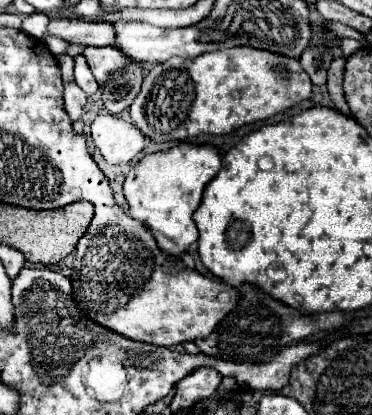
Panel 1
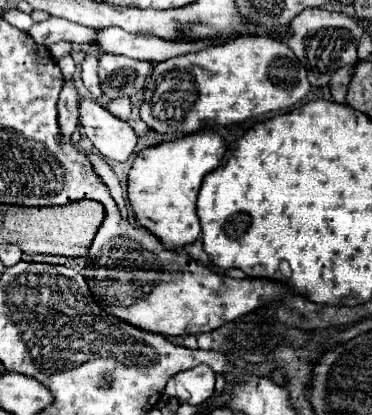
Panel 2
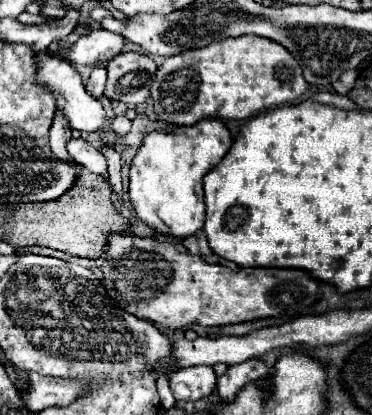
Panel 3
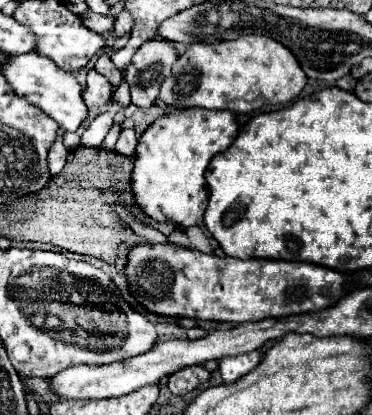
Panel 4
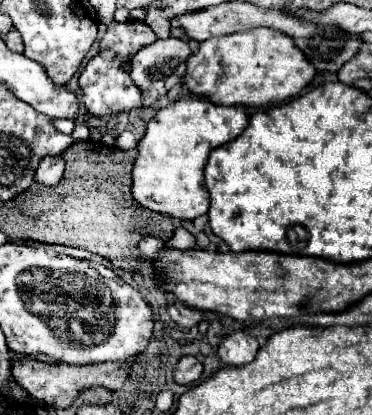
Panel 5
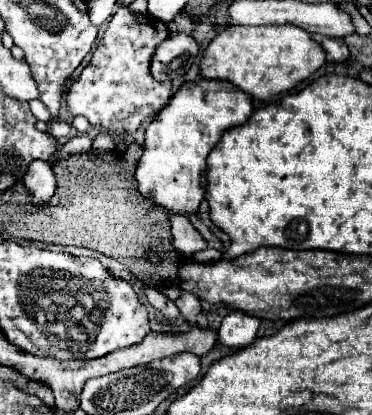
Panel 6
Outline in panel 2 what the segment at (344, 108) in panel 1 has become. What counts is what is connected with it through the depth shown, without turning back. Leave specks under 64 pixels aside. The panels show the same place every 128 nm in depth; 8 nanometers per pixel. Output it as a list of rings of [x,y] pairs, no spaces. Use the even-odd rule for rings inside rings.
[[[344,66],[344,68],[338,68],[336,74],[332,76],[332,80],[330,80],[330,92],[332,92],[334,102],[344,102],[344,96],[346,96],[352,72],[354,72],[354,66]]]

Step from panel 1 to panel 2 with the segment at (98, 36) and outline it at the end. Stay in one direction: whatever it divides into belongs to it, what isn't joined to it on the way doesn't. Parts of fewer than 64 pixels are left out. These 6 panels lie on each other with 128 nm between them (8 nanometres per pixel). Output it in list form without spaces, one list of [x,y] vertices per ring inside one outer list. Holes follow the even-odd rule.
[[[50,16],[46,22],[32,24],[28,34],[34,38],[36,44],[42,44],[46,48],[60,42],[60,40],[96,42],[96,30],[84,28],[80,24],[74,24],[74,22],[64,20],[64,18],[54,18],[54,16]]]

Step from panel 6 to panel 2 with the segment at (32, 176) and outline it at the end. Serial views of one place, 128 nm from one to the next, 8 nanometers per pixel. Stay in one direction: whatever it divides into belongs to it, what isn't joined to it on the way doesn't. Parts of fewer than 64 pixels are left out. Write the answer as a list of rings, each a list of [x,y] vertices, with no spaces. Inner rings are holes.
[[[64,82],[58,100],[58,126],[62,140],[70,140],[70,134],[78,126],[78,90],[74,82]]]

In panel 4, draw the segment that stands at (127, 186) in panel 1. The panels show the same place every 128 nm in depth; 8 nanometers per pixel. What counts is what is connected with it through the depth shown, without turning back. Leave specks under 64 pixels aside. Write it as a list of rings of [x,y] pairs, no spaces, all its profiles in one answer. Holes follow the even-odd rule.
[[[186,108],[154,120],[138,140],[136,164],[132,170],[132,192],[136,204],[156,222],[174,222],[180,228],[200,224],[208,204],[204,172],[210,160],[224,152],[238,134],[232,112]]]

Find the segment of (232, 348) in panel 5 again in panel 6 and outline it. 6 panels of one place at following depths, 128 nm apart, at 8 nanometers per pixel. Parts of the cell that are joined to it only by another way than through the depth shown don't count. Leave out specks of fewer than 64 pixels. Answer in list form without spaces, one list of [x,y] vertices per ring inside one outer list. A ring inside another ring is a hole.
[[[232,310],[222,320],[222,326],[218,330],[218,340],[220,344],[230,348],[244,348],[256,338],[258,326],[260,326],[260,318],[248,316],[246,312],[240,310]]]

